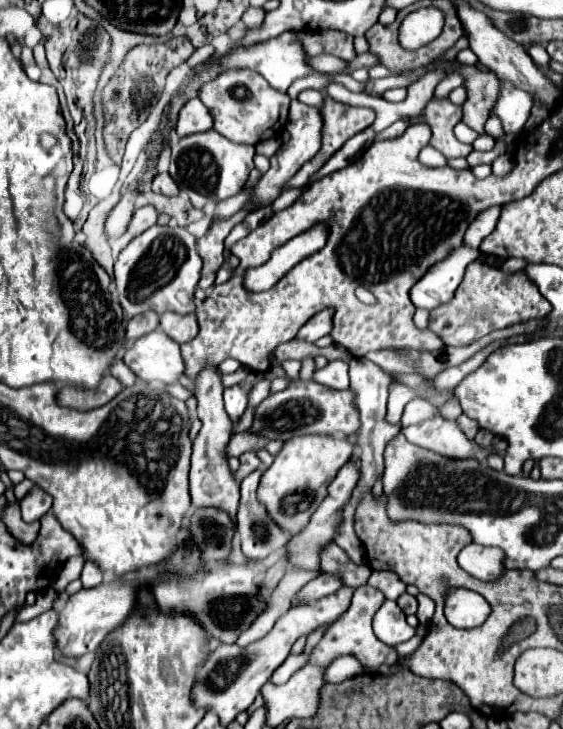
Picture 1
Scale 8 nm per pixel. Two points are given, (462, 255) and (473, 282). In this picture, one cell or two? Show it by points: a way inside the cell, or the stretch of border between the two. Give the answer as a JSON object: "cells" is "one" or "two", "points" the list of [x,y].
{"cells":"two","points":[[430,311],[453,299],[459,284],[463,281],[467,266],[479,259]]}

